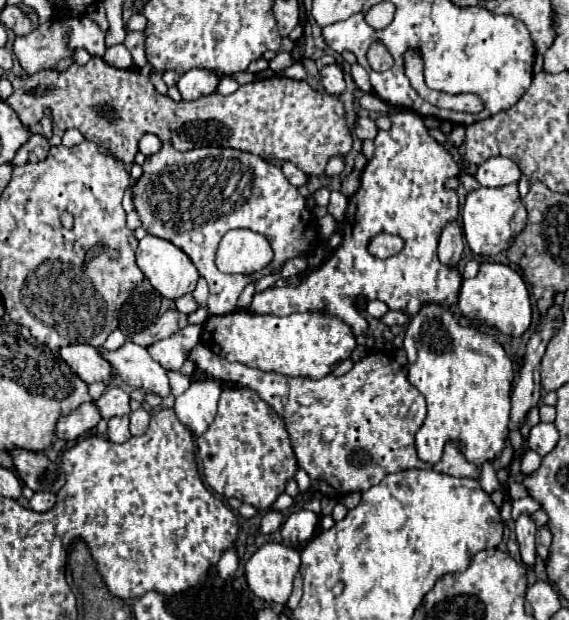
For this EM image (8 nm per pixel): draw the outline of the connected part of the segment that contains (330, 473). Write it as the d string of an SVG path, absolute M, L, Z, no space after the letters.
M203 344L195 346L191 350L189 360L195 362L195 366L205 372L209 378L221 380L221 382L235 382L247 388L253 388L261 400L265 400L279 416L285 418L287 432L295 450L295 456L299 460L299 466L309 474L311 478L311 492L319 492L329 498L343 498L351 492L365 492L373 484L379 484L387 474L409 470L409 468L431 468L443 474L451 476L465 476L465 478L479 478L481 476L481 466L465 460L463 452L457 448L457 444L451 440L445 444L443 456L437 464L427 464L419 462L417 452L415 452L415 432L421 428L425 414L427 414L427 404L425 398L417 388L413 388L403 374L399 362L385 352L371 352L363 360L355 362L355 366L343 374L343 376L333 376L327 374L321 380L313 378L289 378L277 372L263 372L257 368L249 368L241 362L229 362L223 356L213 354L209 348Z

